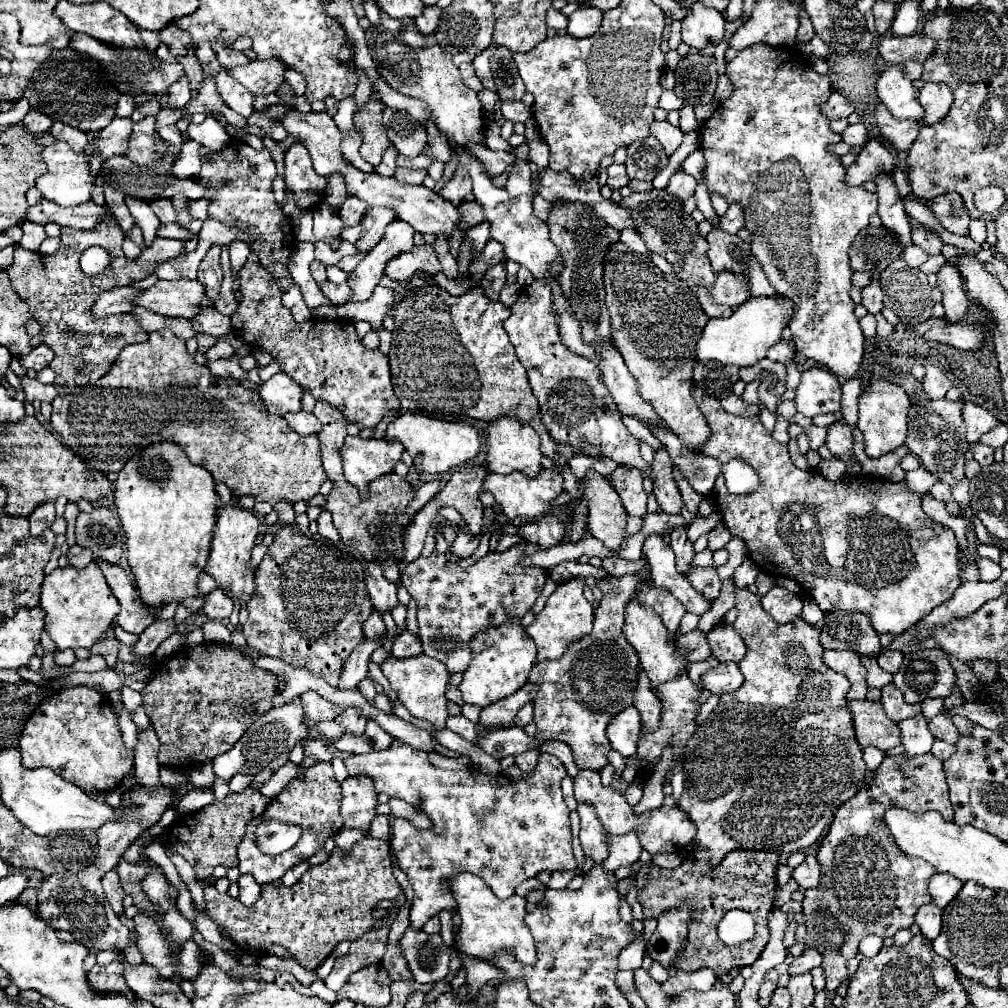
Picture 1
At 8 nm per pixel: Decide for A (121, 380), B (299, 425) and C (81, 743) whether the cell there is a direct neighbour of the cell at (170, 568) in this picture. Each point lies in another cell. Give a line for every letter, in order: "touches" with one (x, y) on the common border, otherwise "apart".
A: touches (182, 449)
B: apart
C: apart

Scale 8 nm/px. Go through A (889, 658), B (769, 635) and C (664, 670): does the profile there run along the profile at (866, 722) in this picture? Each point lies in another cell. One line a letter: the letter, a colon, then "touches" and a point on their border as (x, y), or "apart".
A: apart
B: touches (853, 726)
C: apart

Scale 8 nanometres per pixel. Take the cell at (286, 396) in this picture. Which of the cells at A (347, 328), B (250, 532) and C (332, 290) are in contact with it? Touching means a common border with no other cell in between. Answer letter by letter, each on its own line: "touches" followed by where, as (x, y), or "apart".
A: touches (292, 379)
B: apart
C: apart

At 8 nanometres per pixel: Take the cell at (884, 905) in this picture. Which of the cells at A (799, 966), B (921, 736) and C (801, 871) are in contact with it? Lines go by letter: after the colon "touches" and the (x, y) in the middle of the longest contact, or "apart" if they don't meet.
A: touches (819, 953)
B: touches (915, 755)
C: touches (819, 875)

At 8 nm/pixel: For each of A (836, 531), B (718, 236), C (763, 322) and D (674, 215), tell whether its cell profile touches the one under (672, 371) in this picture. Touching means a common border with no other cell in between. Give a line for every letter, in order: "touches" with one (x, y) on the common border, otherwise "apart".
A: touches (702, 415)
B: apart
C: touches (698, 340)
D: touches (683, 281)

